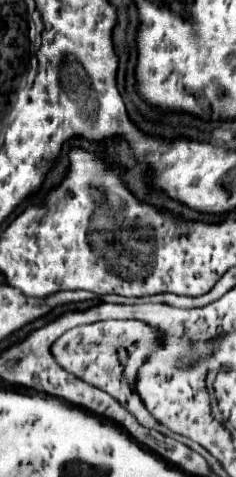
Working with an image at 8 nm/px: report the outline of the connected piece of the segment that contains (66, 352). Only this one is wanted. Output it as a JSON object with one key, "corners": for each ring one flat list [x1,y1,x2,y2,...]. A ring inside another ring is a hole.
{"corners":[[98,321,92,325,80,325,80,327,66,331,62,337,58,337,52,343,50,351,62,369,86,381,88,385,104,389,106,393,116,397,116,401,120,401,120,405,124,405,138,419,140,425,148,429,156,429,176,441,184,441,184,437,162,427,148,413,148,409,144,407,144,403,140,401,134,389,136,369,144,363,144,357,148,357,148,353,156,347,156,339,158,339,158,331,154,331,152,327,140,321]]}

